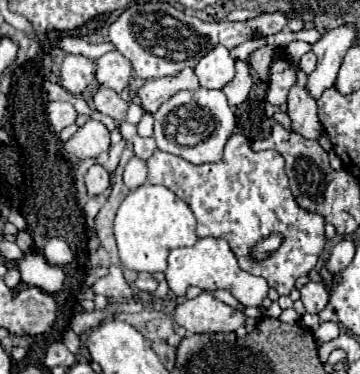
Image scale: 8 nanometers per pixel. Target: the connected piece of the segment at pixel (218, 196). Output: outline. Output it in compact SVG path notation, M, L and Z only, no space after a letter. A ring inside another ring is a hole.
M232 134L228 140L228 146L224 148L224 156L220 162L214 164L204 164L204 166L192 166L190 162L184 162L184 158L176 158L174 154L164 154L156 150L152 158L148 160L148 182L150 184L162 184L168 186L176 196L180 196L190 210L194 212L198 226L196 234L198 238L214 236L214 238L224 238L230 242L234 254L238 256L240 268L248 270L250 274L266 278L268 286L274 288L278 294L290 294L294 288L296 278L306 276L318 262L322 250L324 250L324 218L318 214L310 214L302 210L296 200L292 198L290 186L288 186L288 176L284 172L284 158L276 150L264 150L264 152L254 152L250 148L250 142L242 134ZM270 234L280 234L282 246L270 256L270 264L248 264L248 250L254 248L260 240L268 238Z

